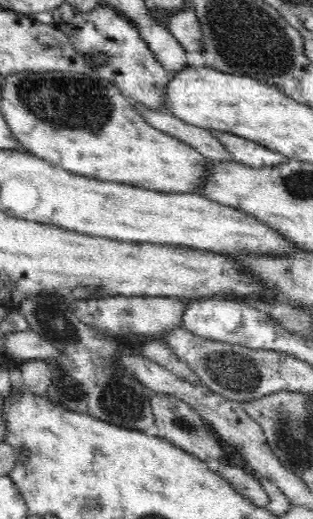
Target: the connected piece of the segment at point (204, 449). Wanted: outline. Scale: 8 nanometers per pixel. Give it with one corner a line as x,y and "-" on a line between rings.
153,393
151,395
151,406
155,414
155,426
158,428
157,437
168,440
168,443
176,445
204,462
211,463
216,460
225,462
225,453
220,445
221,440
203,422
194,408
180,398
166,393

